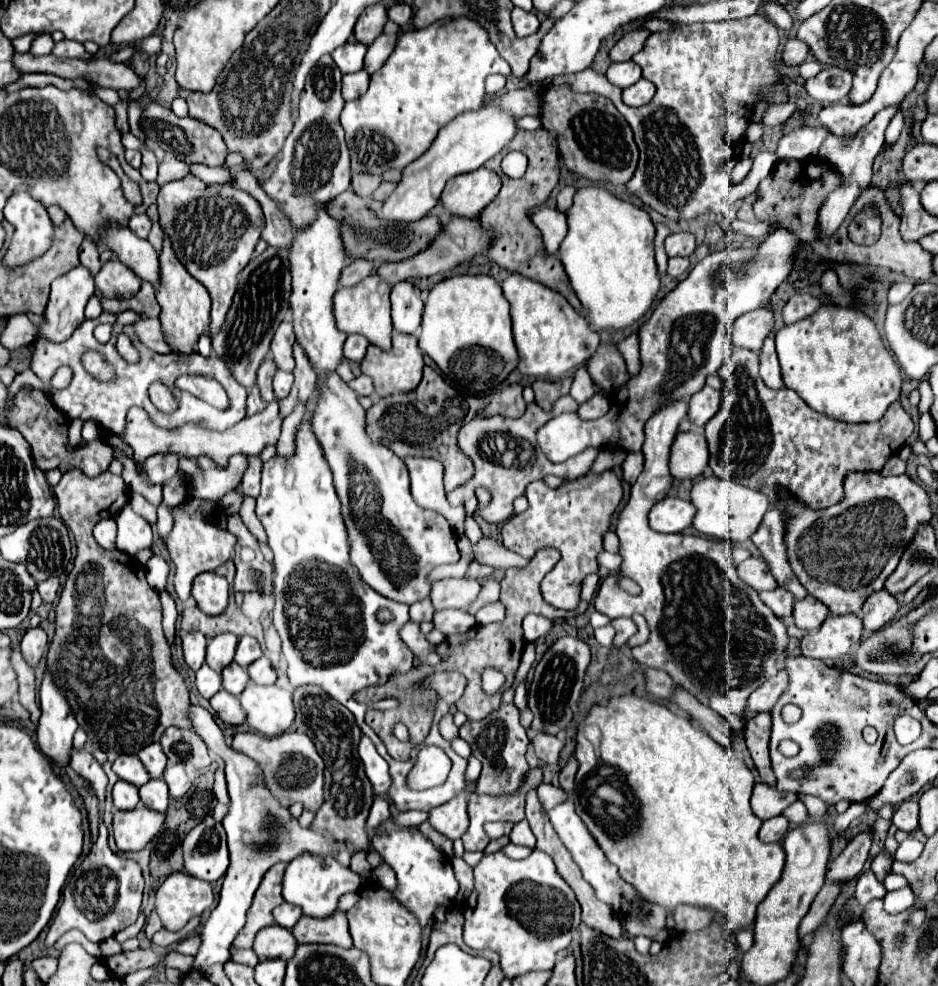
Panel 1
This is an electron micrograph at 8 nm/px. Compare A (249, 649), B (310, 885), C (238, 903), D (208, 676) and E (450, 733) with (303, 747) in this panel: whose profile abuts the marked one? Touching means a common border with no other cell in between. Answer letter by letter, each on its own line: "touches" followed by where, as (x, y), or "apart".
A: apart
B: apart
C: touches (261, 775)
D: apart
E: apart

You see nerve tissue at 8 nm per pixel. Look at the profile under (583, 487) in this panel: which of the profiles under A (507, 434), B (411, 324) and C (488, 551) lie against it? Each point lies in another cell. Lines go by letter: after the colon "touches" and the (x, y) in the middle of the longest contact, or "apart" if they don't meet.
A: touches (530, 483)
B: apart
C: touches (512, 551)

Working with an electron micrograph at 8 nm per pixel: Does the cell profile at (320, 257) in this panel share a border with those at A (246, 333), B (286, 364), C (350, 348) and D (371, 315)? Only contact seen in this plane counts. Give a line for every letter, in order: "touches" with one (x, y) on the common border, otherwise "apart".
A: touches (291, 282)
B: touches (293, 328)
C: touches (343, 346)
D: touches (333, 314)

